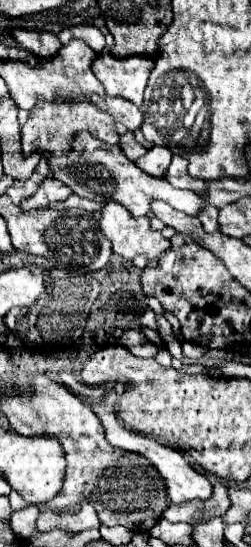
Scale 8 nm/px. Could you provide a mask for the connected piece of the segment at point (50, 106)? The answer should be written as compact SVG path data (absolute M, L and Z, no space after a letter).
M38 99L36 105L30 109L28 121L22 125L22 149L26 155L30 155L36 149L64 153L68 139L72 138L73 142L76 135L82 131L86 131L94 138L112 146L119 142L114 119L108 113L104 113L102 109L98 109L96 105L92 105L88 99L84 99L80 103L58 103L58 101Z

